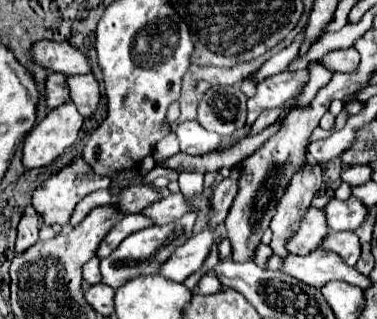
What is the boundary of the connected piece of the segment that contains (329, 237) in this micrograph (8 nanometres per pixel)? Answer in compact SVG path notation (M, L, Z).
M329 231L325 235L325 241L321 243L323 249L337 253L347 265L355 265L359 255L361 255L361 245L359 245L359 237L353 231Z

